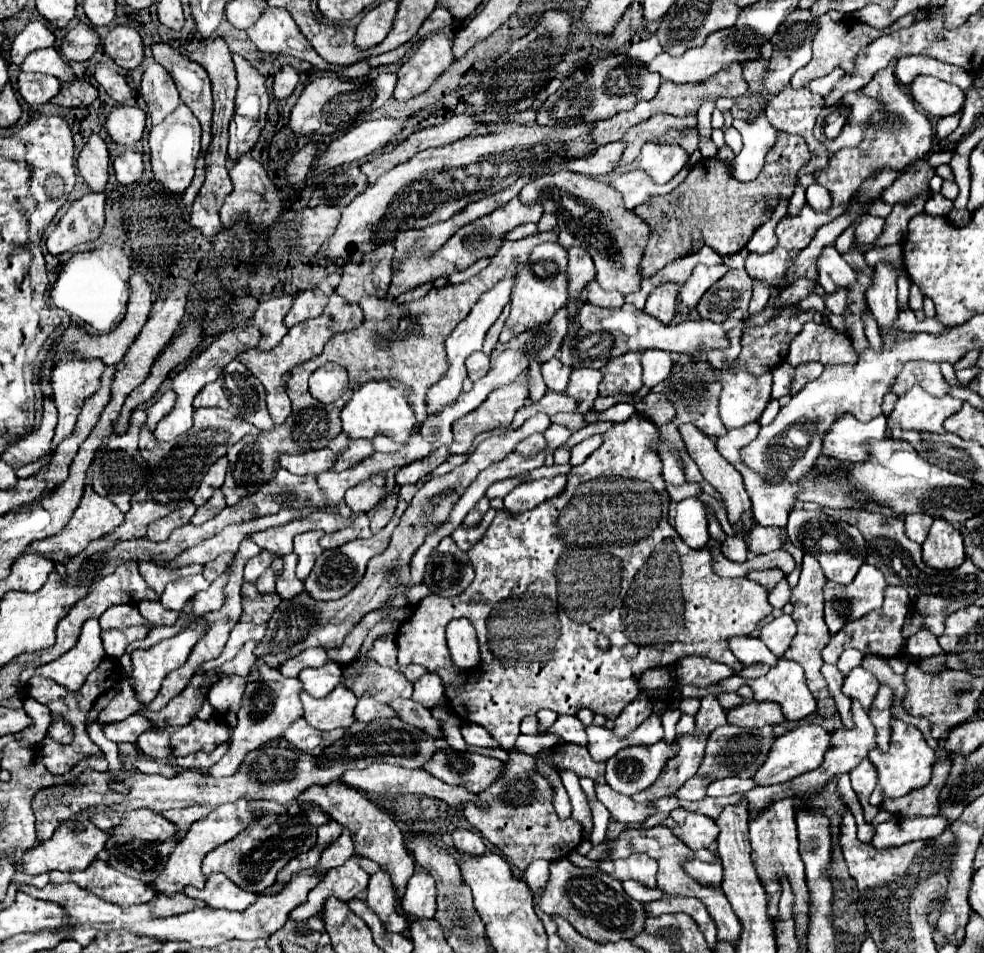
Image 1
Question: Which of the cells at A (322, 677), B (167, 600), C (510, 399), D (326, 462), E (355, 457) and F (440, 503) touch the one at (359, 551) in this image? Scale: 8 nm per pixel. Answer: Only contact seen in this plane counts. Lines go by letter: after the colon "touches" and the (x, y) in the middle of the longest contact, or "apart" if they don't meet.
A: apart
B: apart
C: touches (458, 453)
D: apart
E: apart
F: touches (390, 537)

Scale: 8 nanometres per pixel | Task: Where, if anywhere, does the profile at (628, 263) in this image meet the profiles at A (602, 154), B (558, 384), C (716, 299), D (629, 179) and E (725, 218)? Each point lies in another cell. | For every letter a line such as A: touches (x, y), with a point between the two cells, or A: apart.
A: touches (581, 173)
B: apart
C: apart
D: touches (621, 196)
E: touches (645, 242)

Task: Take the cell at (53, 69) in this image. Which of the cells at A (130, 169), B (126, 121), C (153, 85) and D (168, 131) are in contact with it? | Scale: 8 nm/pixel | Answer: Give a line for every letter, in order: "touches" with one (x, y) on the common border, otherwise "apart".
A: apart
B: apart
C: apart
D: apart

